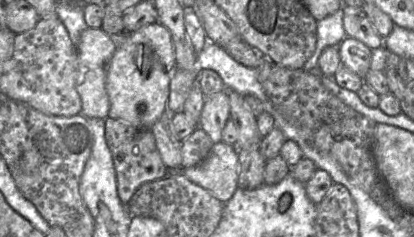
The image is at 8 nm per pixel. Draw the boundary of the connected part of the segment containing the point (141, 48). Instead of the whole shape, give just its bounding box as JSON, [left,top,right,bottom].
[107,22,176,129]

